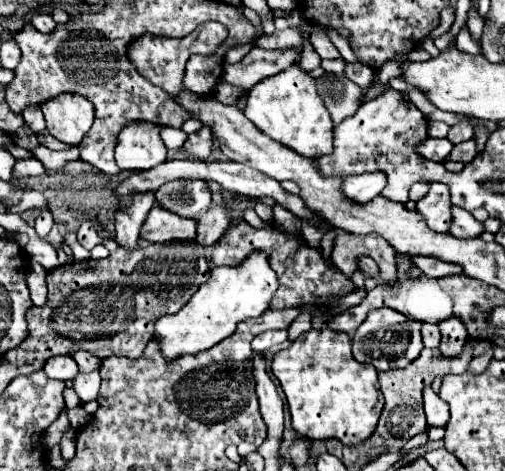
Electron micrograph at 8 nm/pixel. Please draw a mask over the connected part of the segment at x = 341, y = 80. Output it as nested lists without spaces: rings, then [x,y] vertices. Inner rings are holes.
[[[321,75],[317,79],[317,93],[323,99],[333,125],[339,125],[343,119],[357,113],[361,105],[363,91],[347,77]]]

